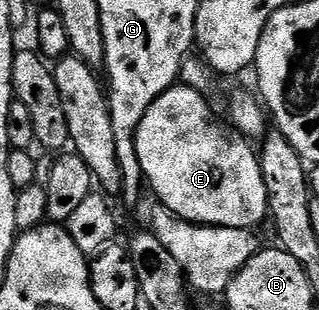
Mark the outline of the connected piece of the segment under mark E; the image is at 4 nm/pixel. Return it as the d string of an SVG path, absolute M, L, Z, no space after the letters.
M173 86L168 88L160 97L153 102L150 110L146 110L146 118L138 126L136 135L136 149L138 150L138 162L140 169L144 171L144 178L147 187L152 187L152 192L157 196L159 203L165 208L169 208L174 214L178 214L183 220L191 220L193 224L217 224L220 228L251 228L259 229L259 224L265 223L268 216L268 199L266 198L266 182L262 182L262 170L260 169L260 158L257 149L239 132L231 127L220 125L218 117L212 113L212 108L208 105L209 97L205 93L185 88L183 86Z

